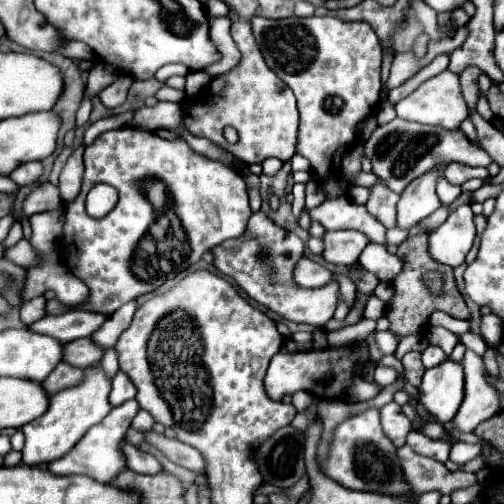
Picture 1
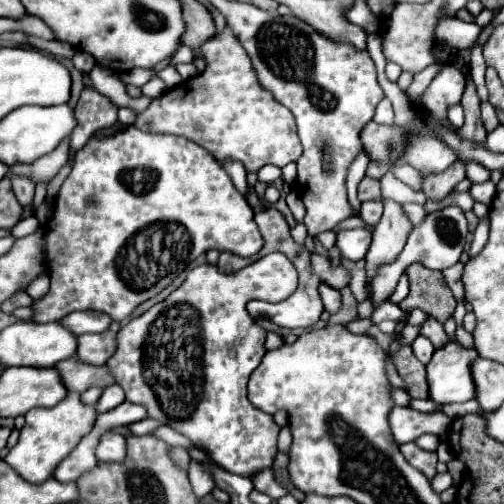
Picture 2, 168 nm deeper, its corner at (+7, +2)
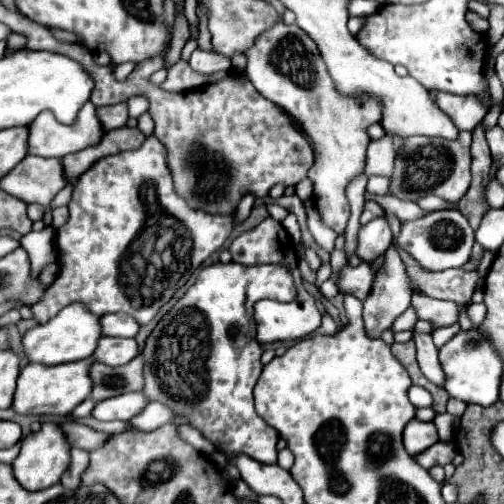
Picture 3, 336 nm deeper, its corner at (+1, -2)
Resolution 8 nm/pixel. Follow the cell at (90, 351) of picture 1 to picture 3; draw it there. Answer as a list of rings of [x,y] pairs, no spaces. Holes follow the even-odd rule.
[[[102,337],[98,343],[98,349],[94,353],[94,359],[98,363],[120,367],[132,361],[140,353],[136,339],[122,339],[122,337]]]

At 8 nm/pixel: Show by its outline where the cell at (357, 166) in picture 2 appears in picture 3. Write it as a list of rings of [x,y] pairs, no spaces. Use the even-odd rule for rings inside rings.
[[[335,249],[331,254],[330,254],[330,264],[332,267],[332,278],[335,280],[336,284],[336,277],[340,271],[340,269],[347,264],[346,256],[344,253],[344,249],[337,250]]]

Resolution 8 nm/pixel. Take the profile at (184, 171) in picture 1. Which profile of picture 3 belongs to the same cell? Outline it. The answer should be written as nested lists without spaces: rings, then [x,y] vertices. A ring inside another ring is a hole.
[[[148,137],[144,145],[136,151],[124,151],[94,163],[78,179],[68,209],[70,219],[58,229],[56,235],[60,249],[60,273],[56,281],[48,287],[44,297],[36,305],[32,305],[32,313],[38,323],[48,323],[52,317],[58,315],[60,309],[64,309],[70,303],[84,303],[94,315],[102,317],[106,313],[124,311],[132,315],[140,325],[148,325],[156,317],[160,307],[168,303],[172,295],[190,279],[192,271],[198,269],[200,263],[204,263],[214,251],[218,251],[234,229],[234,215],[210,215],[206,211],[196,211],[188,207],[188,203],[182,197],[174,195],[172,177],[166,165],[166,147],[156,137]],[[152,213],[162,213],[162,219],[174,217],[180,223],[174,245],[168,249],[170,257],[162,253],[162,267],[144,259],[138,253],[140,249],[132,249],[134,239],[138,239],[142,231],[150,225]]]

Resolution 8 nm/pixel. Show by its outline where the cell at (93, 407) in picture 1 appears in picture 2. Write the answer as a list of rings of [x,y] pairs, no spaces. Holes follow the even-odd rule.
[[[68,393],[56,407],[44,411],[28,411],[26,425],[20,429],[18,445],[6,455],[6,463],[16,467],[16,473],[30,483],[42,483],[52,477],[56,465],[80,443],[84,435],[88,435],[96,423],[96,407],[86,405],[80,399],[80,393]]]

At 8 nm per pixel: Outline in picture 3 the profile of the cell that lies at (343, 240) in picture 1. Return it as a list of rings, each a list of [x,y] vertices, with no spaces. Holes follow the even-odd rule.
[[[386,215],[380,219],[372,219],[370,223],[362,225],[358,231],[358,257],[362,261],[374,261],[376,257],[384,255],[384,251],[392,243],[392,231]]]

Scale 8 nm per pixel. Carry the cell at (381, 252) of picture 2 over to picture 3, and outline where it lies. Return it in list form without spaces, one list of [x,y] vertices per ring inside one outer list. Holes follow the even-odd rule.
[[[389,247],[384,254],[384,263],[376,272],[370,295],[363,302],[364,329],[370,337],[380,337],[384,329],[388,329],[393,324],[396,317],[400,317],[408,307],[410,307],[410,297],[412,297],[412,283],[406,277],[406,267],[394,247]]]

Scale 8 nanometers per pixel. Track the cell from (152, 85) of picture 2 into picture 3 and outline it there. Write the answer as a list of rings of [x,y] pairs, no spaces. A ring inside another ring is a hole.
[[[132,97],[132,99],[128,101],[128,109],[130,109],[130,117],[138,119],[142,113],[148,111],[148,101],[146,101],[146,97]]]

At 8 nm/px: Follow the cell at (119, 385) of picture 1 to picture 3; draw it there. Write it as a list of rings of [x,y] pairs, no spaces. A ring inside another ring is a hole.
[[[124,393],[124,395],[98,401],[92,411],[92,417],[96,417],[98,421],[130,421],[146,405],[148,405],[146,395]]]

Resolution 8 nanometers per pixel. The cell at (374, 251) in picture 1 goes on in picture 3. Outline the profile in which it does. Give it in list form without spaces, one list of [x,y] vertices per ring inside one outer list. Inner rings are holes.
[[[458,209],[448,211],[430,211],[414,221],[400,225],[400,233],[394,239],[394,247],[410,253],[426,271],[444,271],[450,267],[462,267],[470,259],[474,245],[474,229],[468,225],[468,219]]]

